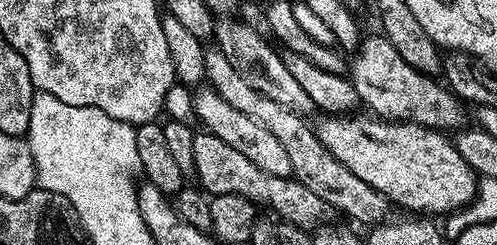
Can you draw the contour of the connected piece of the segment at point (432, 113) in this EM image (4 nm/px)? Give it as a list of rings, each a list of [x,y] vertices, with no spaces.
[[[384,35],[376,36],[362,36],[347,69],[349,80],[352,81],[355,91],[359,91],[361,105],[369,108],[366,110],[370,114],[382,119],[406,121],[438,131],[460,130],[466,124],[466,106],[461,98],[456,97],[440,80],[426,77],[425,74],[415,71],[415,67],[399,59],[399,51],[391,47]]]

